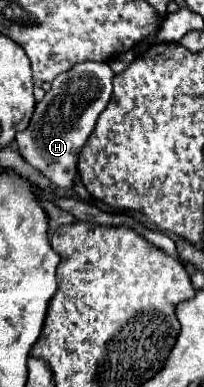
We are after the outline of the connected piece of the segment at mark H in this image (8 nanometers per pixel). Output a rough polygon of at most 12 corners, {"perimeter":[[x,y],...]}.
{"perimeter":[[82,62],[54,78],[20,156],[72,188],[78,152],[110,102],[114,72]]}

